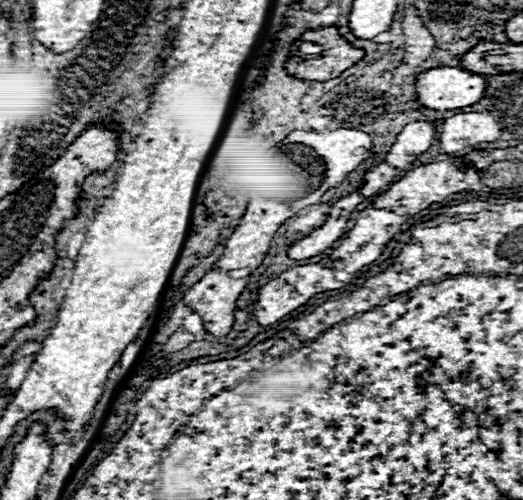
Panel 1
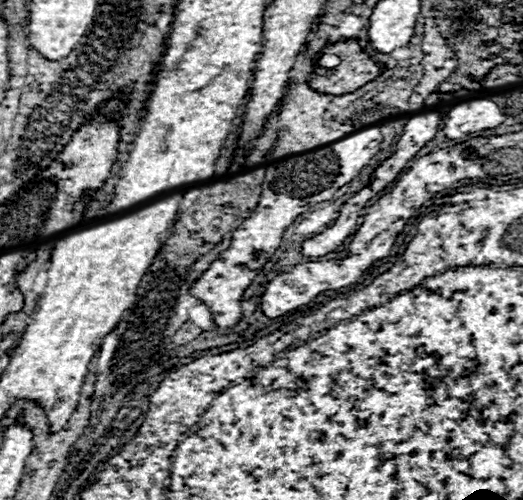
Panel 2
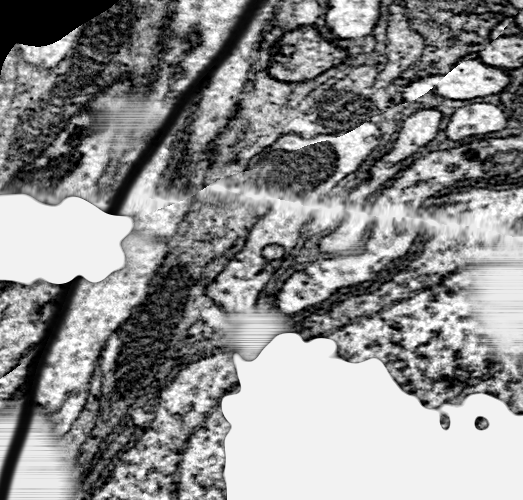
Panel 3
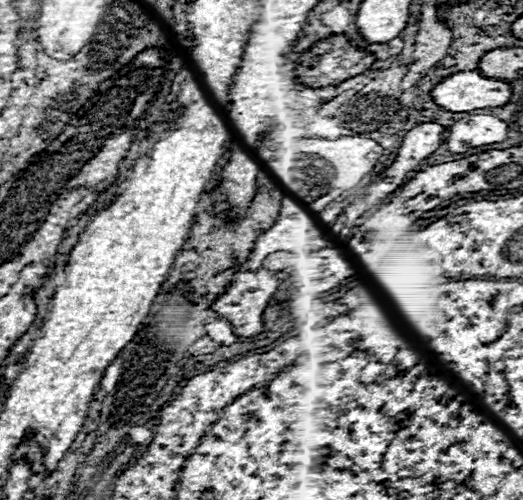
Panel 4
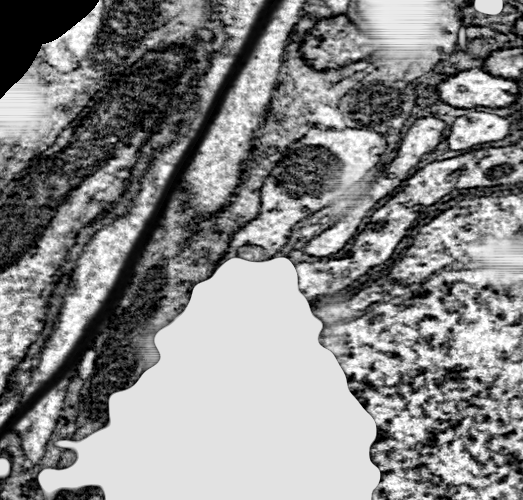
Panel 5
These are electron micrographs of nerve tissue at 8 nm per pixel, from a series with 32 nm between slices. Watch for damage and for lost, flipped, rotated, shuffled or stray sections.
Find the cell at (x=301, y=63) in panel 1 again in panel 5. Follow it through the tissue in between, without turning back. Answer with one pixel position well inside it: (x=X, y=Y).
(x=335, y=41)

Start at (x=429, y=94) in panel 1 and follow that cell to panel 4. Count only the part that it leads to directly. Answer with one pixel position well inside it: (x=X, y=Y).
(x=469, y=91)

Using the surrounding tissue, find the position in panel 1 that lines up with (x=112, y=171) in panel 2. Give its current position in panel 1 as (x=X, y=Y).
(x=120, y=160)

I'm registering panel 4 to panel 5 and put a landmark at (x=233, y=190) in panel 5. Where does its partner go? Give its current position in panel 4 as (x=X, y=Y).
(x=257, y=198)

